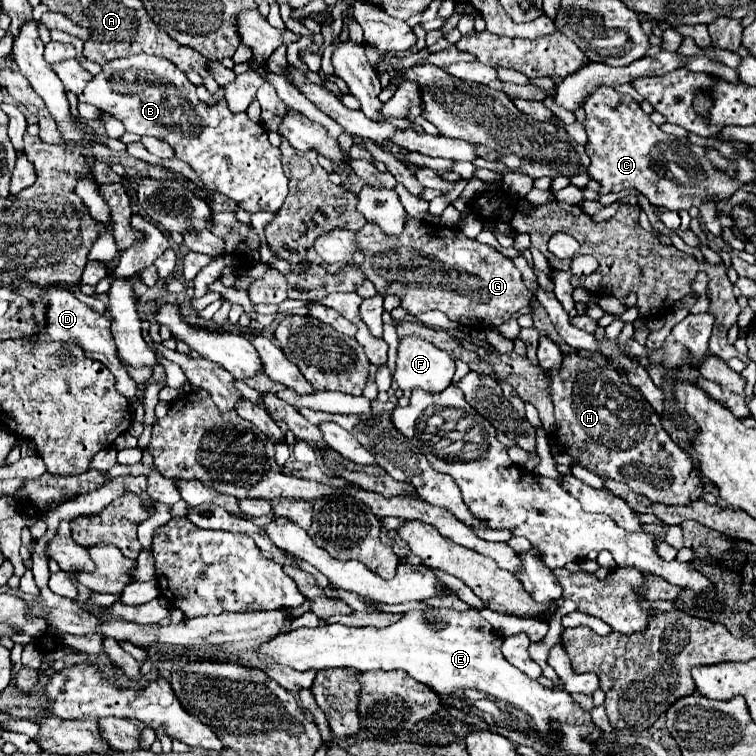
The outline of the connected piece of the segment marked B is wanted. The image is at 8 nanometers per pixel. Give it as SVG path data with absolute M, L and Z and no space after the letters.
M138 54L106 62L102 66L102 72L90 80L90 84L84 88L78 100L94 104L100 110L112 114L124 124L126 132L134 132L140 136L154 136L168 142L176 150L176 158L186 162L206 186L212 186L220 194L226 194L240 208L248 212L278 210L278 206L282 206L288 194L288 178L282 170L280 150L268 142L268 132L264 130L264 126L254 124L244 112L232 114L224 100L212 108L202 104L196 98L196 86L184 76L182 70L178 70L172 62L166 62L166 58Z

